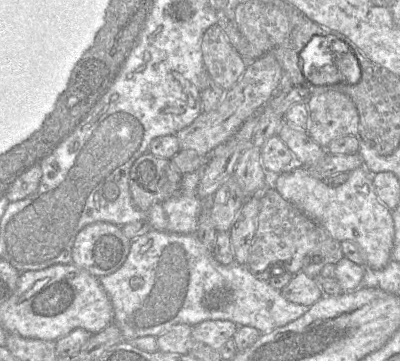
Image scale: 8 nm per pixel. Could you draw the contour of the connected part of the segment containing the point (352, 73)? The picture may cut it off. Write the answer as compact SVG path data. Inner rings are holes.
M332 34L313 37L299 56L302 74L312 85L356 84L361 78L361 68L351 48Z

